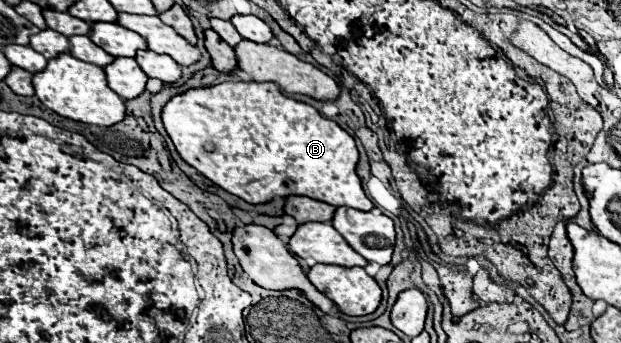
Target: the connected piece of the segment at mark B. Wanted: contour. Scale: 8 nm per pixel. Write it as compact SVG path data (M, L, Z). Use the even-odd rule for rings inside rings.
M228 81L216 87L190 89L184 95L172 97L164 105L162 121L176 151L188 165L220 189L240 197L246 203L258 205L276 197L304 195L332 207L352 207L358 211L370 211L374 207L374 203L364 195L360 177L356 175L360 155L352 135L340 129L334 121L322 117L312 105L282 95L274 83ZM206 141L214 143L212 153L204 149Z

